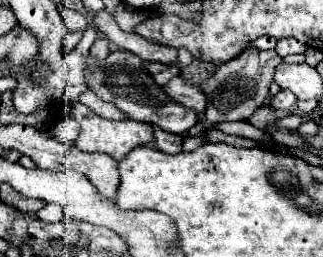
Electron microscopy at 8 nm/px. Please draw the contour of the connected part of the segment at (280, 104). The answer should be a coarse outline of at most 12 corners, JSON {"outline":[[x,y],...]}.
{"outline":[[280,91],[270,97],[272,107],[280,111],[298,109],[296,95]]}

